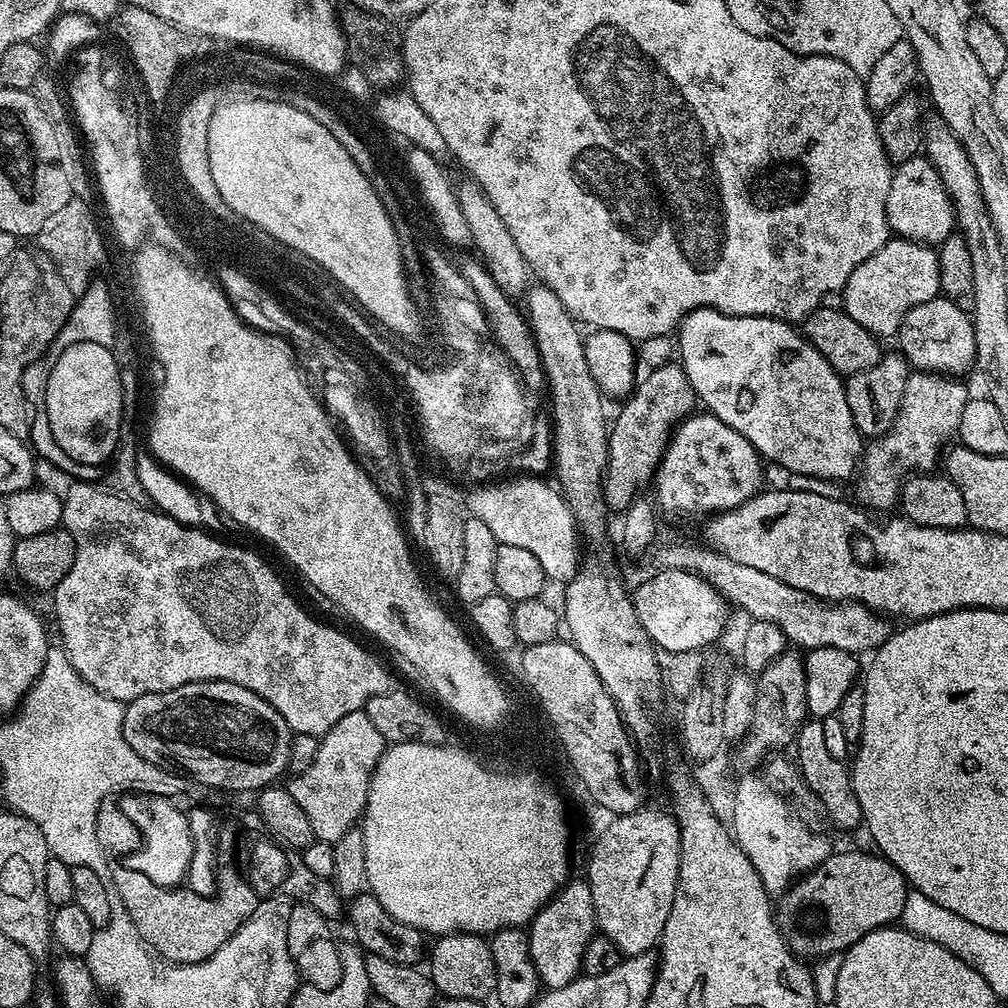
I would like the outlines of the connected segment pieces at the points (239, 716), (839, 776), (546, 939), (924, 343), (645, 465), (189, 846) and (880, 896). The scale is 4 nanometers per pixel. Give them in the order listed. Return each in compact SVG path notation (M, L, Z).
M221 680L190 682L174 690L142 694L127 701L122 730L126 742L134 746L134 754L142 754L146 762L187 776L205 789L221 788L229 794L252 794L275 785L279 781L276 779L282 774L285 775L290 758L290 742L294 735L286 718L282 718L282 714L278 714L278 710L274 710L270 702L254 694L254 690L246 690L246 686Z
M812 718L805 721L794 741L795 748L798 754L796 764L800 769L800 776L804 779L804 787L809 793L812 791L816 795L816 800L824 807L829 822L836 828L859 829L864 815L862 806L858 806L858 794L854 794L849 765L828 754L823 737L823 724L820 720Z
M569 879L555 897L541 908L527 929L530 958L545 989L564 987L581 975L586 946L597 932L596 911L587 879Z
M943 295L936 296L922 306L914 306L902 318L898 333L899 351L913 369L937 374L960 374L976 363L976 343L972 317L963 312L954 302L945 300Z
M678 362L660 364L648 377L641 379L630 395L623 401L624 409L613 419L608 433L608 471L604 477L604 502L609 509L627 510L632 500L641 495L642 488L653 483L660 459L668 448L672 433L677 424L686 416L693 415L697 407L696 391L690 386L690 378L686 378L686 370Z
M125 795L119 806L135 824L141 845L125 859L125 867L145 874L156 885L177 887L186 877L192 858L193 842L187 813L180 810L169 797Z
M840 852L828 855L811 872L805 872L792 887L779 897L778 927L788 947L801 958L823 958L843 953L859 942L867 932L899 921L910 885L899 870L883 855L867 856L864 852Z

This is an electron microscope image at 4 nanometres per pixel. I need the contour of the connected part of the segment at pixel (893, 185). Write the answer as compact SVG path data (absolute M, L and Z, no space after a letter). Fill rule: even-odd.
M917 154L914 158L895 165L890 182L890 194L886 194L886 218L889 229L901 240L917 240L919 244L939 246L947 236L953 235L956 215L952 213L952 199L944 189L938 170L923 155Z

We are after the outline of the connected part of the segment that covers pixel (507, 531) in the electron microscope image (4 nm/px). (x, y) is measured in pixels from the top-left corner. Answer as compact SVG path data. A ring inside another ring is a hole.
M520 474L514 479L500 478L488 482L485 488L476 488L466 496L466 508L469 513L482 522L494 534L497 544L519 546L521 550L530 550L538 562L542 562L542 570L549 581L567 582L576 575L582 564L580 544L582 536L568 509L563 495L546 481L532 474Z

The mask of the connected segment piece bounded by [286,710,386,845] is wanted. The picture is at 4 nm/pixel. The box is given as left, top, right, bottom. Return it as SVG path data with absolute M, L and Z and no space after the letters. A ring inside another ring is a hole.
M362 710L351 712L346 714L346 718L338 718L335 726L326 735L320 737L318 754L314 757L313 764L308 769L295 773L291 777L292 781L287 781L288 792L294 794L294 802L298 802L298 806L302 806L306 818L310 818L310 826L314 826L317 841L333 845L347 831L357 827L368 801L372 775L382 758L385 747L384 736L378 734L377 727L374 726L374 722L370 722L368 715Z

